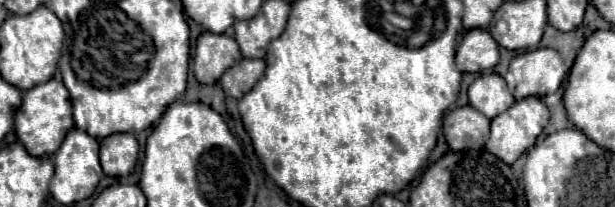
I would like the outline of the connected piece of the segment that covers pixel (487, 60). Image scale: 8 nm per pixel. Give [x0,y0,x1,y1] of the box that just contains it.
[457,29,499,73]

